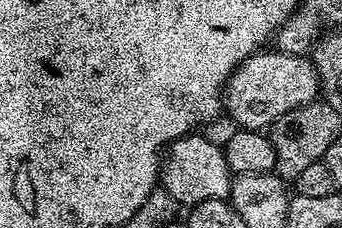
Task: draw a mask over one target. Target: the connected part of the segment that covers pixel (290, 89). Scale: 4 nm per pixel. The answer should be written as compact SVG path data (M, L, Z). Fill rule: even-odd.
M262 49L256 55L247 57L231 73L225 82L223 107L238 128L261 131L269 129L285 113L314 102L318 95L317 70L313 68L312 58L276 49Z

